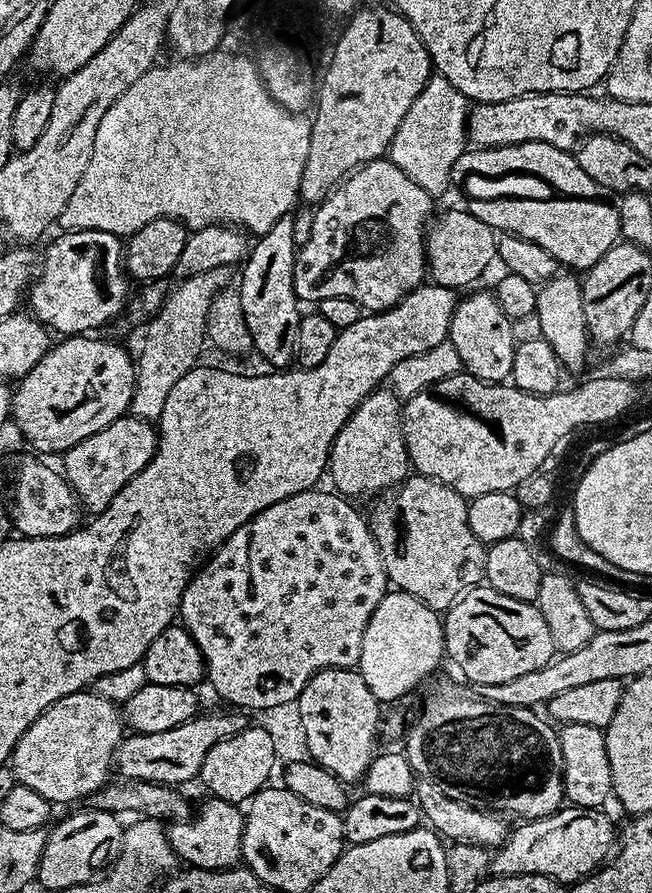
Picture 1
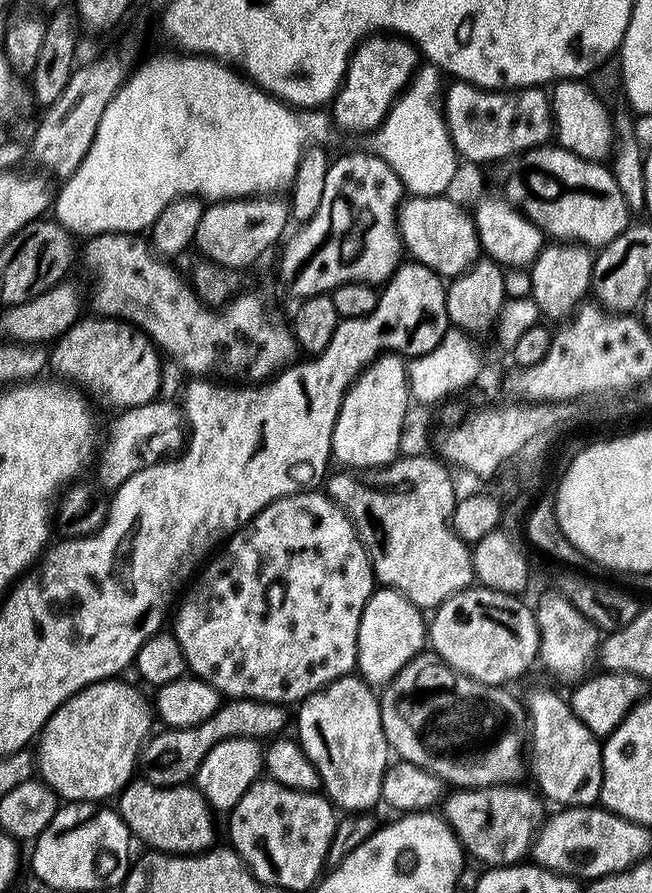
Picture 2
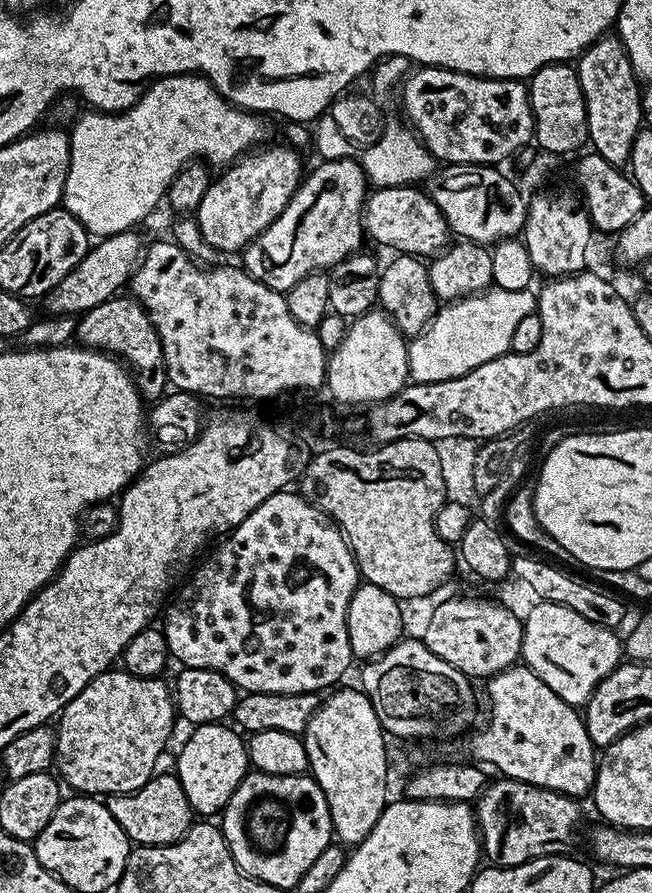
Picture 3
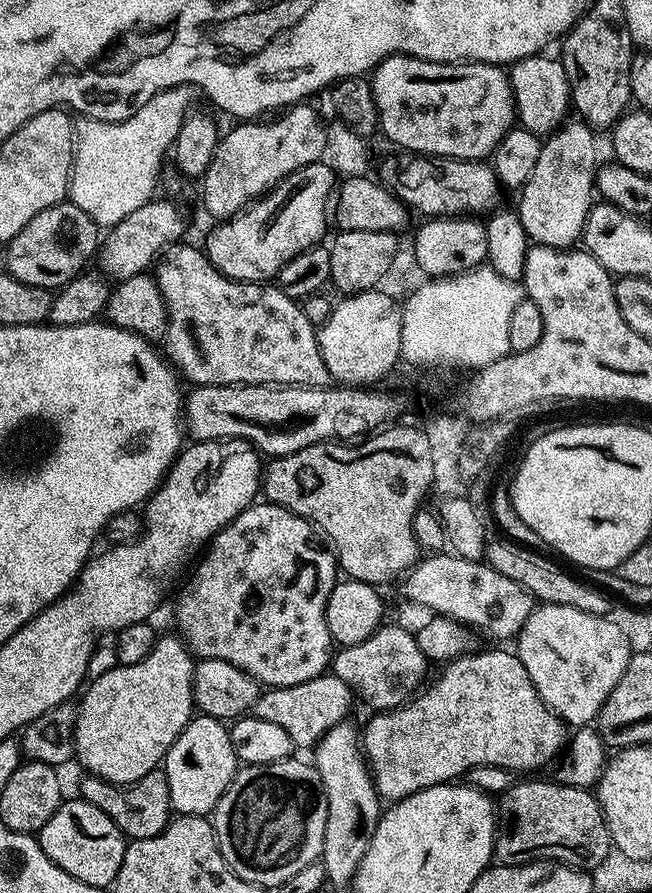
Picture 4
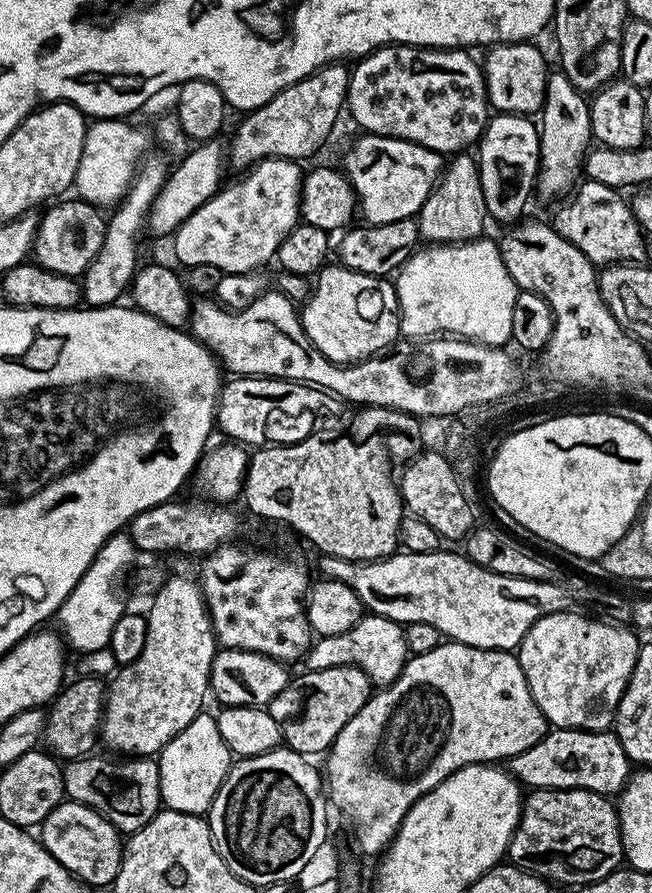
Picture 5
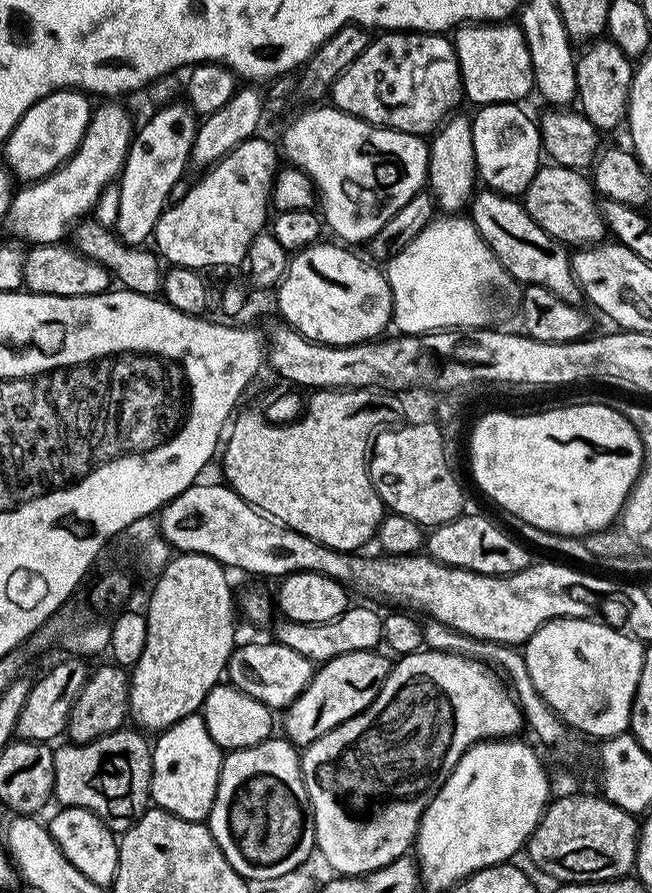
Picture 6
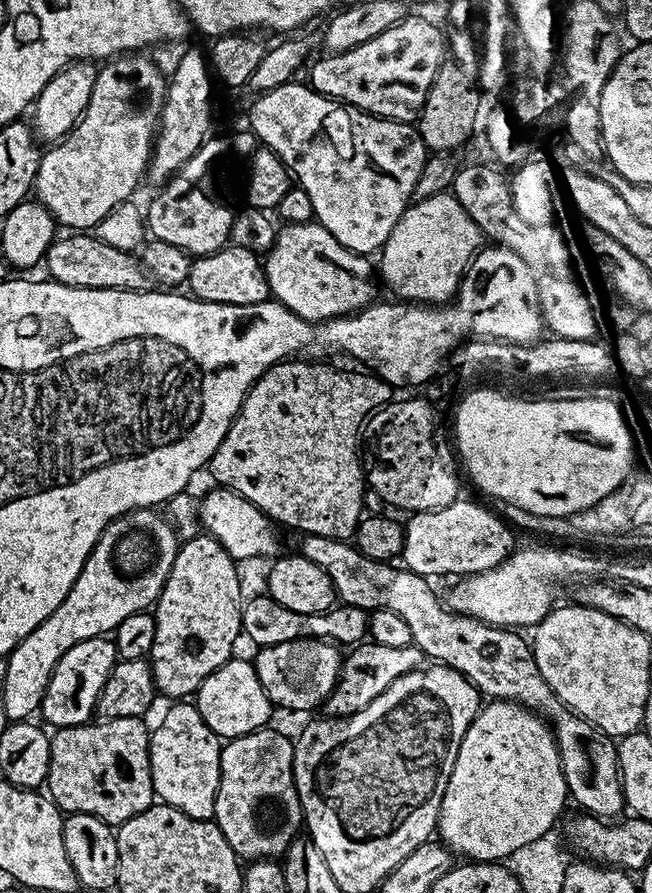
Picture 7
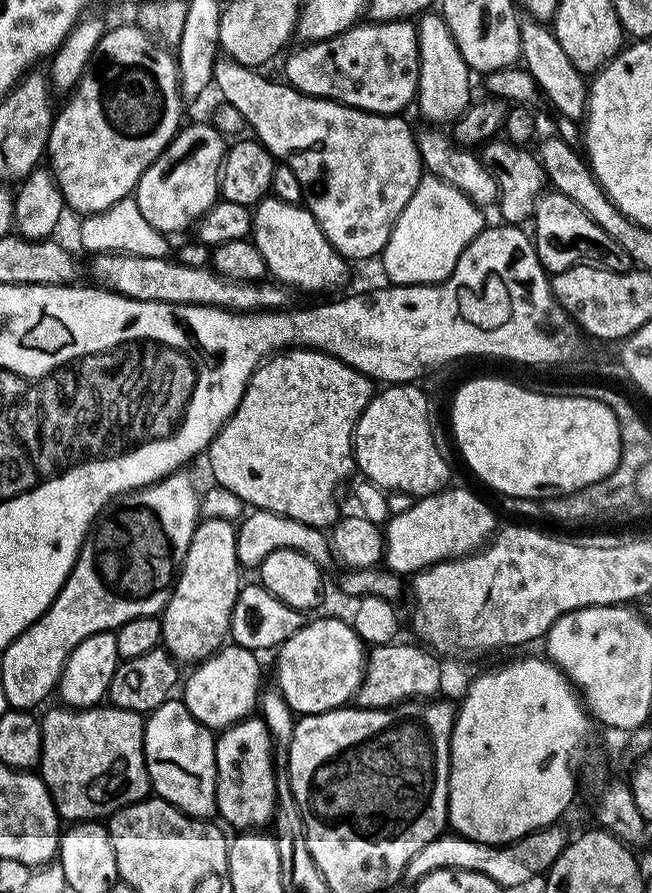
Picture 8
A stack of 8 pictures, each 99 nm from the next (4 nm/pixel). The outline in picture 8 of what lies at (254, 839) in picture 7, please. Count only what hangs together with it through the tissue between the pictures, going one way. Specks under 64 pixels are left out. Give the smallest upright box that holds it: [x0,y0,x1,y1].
[216,718,276,830]

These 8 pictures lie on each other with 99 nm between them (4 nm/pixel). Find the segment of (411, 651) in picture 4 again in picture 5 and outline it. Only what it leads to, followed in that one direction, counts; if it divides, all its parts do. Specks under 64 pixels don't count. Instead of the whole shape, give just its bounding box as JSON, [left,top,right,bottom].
[306,614,410,686]

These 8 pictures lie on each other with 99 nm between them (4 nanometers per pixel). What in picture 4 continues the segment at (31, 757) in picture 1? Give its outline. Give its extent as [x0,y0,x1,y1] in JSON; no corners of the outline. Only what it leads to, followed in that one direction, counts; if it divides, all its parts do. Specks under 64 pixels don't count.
[75,635,194,786]

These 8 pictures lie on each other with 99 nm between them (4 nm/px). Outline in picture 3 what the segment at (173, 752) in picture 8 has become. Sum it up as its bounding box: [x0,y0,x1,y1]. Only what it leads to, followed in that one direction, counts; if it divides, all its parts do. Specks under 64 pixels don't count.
[174,722,250,818]

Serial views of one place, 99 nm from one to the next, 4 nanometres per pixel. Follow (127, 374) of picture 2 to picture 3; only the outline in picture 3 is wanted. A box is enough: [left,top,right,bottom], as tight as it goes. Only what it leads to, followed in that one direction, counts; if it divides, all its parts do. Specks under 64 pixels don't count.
[75,295,169,402]

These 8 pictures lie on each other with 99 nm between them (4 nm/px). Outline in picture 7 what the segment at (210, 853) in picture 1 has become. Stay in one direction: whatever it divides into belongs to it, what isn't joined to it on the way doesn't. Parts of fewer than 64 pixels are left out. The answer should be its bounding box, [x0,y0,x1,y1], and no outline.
[46,720,154,824]

